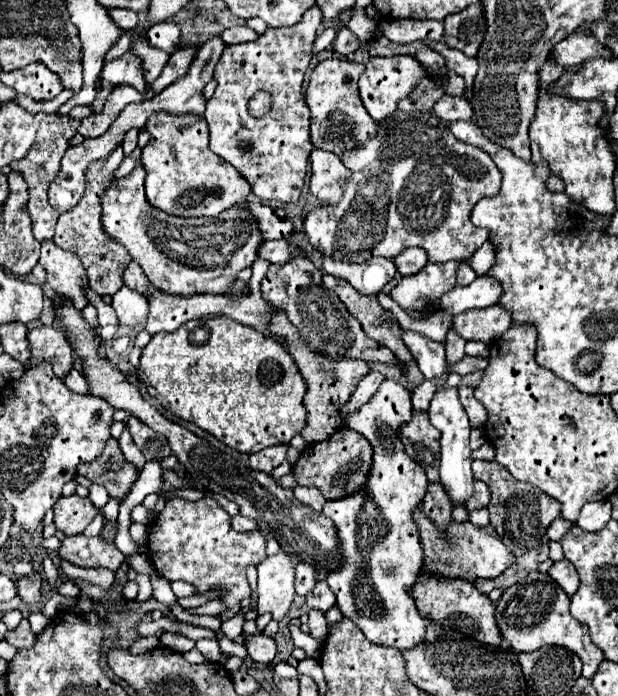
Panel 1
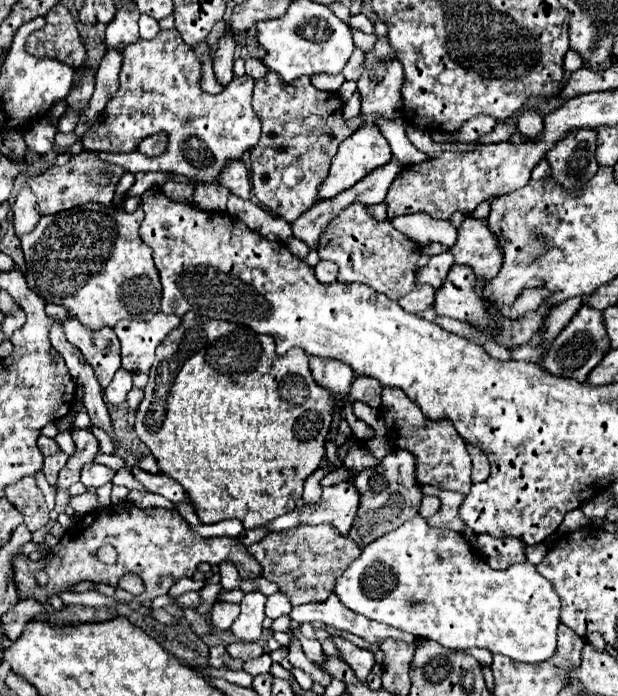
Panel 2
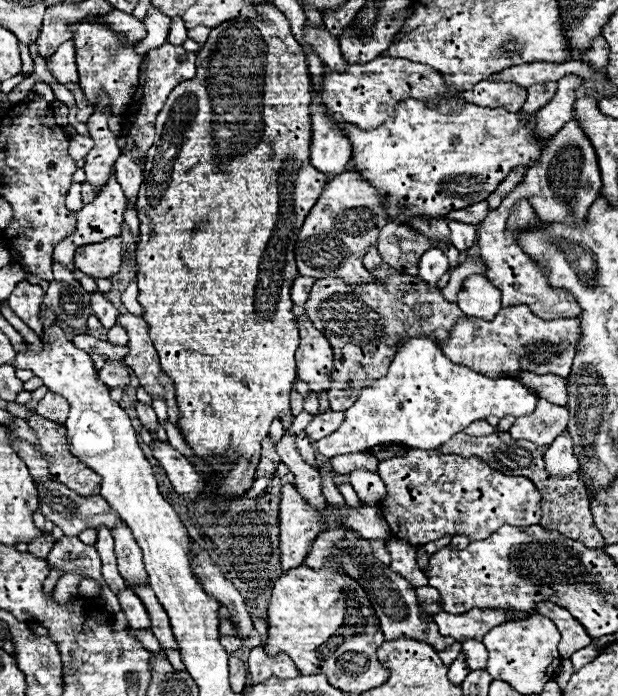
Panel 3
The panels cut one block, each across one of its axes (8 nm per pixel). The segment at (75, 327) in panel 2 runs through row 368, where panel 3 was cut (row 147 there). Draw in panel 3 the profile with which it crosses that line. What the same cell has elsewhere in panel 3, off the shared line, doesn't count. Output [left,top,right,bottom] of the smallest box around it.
[84,96,121,190]

